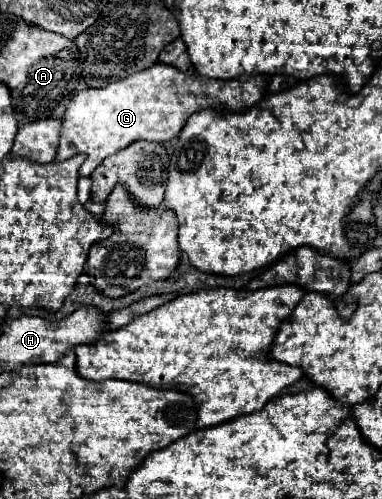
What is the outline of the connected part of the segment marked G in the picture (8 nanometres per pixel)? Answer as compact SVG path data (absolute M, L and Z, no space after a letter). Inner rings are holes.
M154 63L148 69L136 71L134 75L114 81L100 89L80 91L68 105L62 121L62 137L56 159L70 159L74 153L86 153L86 163L80 167L80 177L90 175L108 155L124 149L130 141L146 139L166 143L176 137L186 125L188 117L208 107L246 109L258 105L266 93L264 75L246 75L238 79L210 79L202 75L186 75L184 71Z

